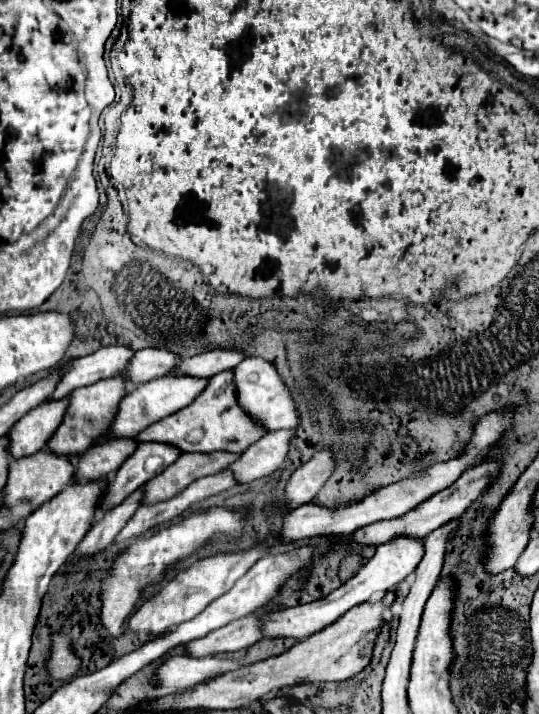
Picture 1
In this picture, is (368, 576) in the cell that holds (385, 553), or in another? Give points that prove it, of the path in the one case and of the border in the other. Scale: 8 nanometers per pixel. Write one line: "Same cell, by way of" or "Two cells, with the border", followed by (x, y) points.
Same cell, by way of (380, 567)

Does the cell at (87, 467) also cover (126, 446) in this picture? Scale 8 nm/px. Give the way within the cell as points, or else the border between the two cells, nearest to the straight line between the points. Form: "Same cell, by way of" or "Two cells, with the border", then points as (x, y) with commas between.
Same cell, by way of (93, 454)

